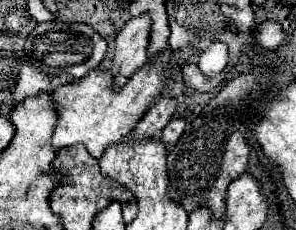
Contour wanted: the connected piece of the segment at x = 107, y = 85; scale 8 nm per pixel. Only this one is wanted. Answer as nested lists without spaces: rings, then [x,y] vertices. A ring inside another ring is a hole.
[[[191,47],[181,49],[179,53],[171,53],[171,61],[167,61],[165,53],[161,53],[143,69],[133,73],[127,85],[119,91],[113,89],[113,77],[103,67],[93,69],[79,83],[63,85],[61,89],[55,89],[51,93],[51,101],[55,103],[55,111],[57,111],[57,125],[51,137],[53,147],[61,149],[61,147],[71,147],[75,143],[83,143],[91,153],[91,157],[99,159],[109,145],[121,143],[121,139],[125,139],[131,133],[131,129],[143,117],[147,105],[161,93],[165,85],[165,71],[169,71],[171,65],[179,65],[179,59],[187,59],[191,53],[193,53]]]

